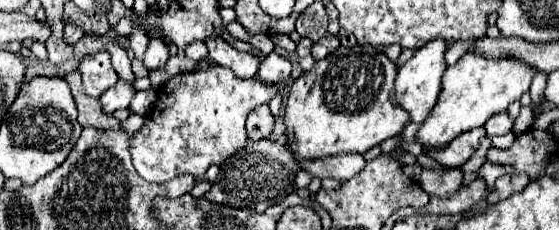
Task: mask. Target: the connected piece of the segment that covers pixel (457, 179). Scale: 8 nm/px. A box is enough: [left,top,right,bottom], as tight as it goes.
[420,167,464,197]

